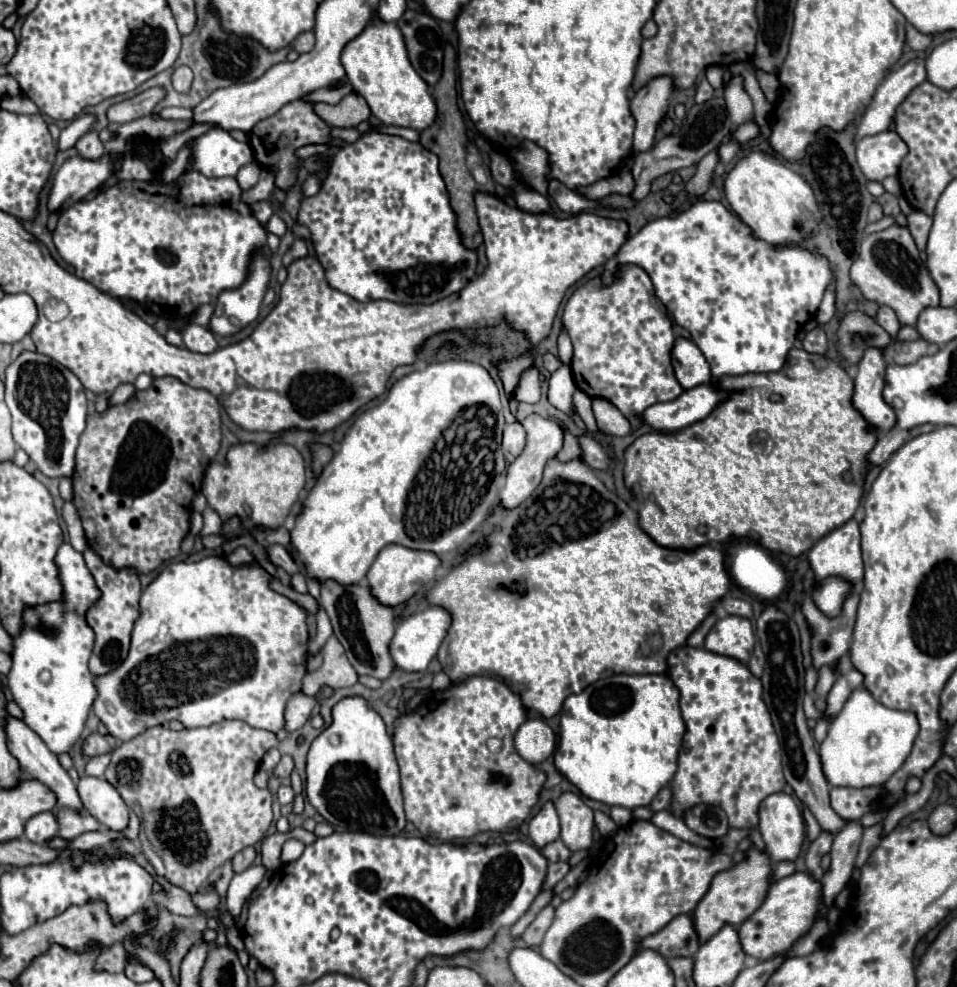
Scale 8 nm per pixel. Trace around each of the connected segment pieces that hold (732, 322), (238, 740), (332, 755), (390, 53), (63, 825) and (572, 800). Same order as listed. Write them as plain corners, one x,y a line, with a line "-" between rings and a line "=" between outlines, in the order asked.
697,200
677,218
667,216
649,222
607,260
601,272
601,284
609,286
617,280
619,268
631,264
641,266
649,274
657,298
667,306
673,320
691,334
691,340
705,354
715,378
781,370
799,328
815,316
833,276
829,262
825,262
819,250
807,250
793,242
773,246
757,238
741,218
717,200
=
223,720
181,732
155,726
113,750
105,778
141,818
141,850
157,876
193,894
215,868
265,838
273,822
273,796
257,788
253,776
263,754
277,742
269,730
=
343,698
333,708
333,724
311,744
305,792
309,802
335,830
365,830
373,836
385,836
399,834
405,828
407,820
393,740
383,718
365,698
=
377,14
371,16
365,30
353,38
341,52
341,62
353,92
361,94
371,112
387,126
405,126
425,130
435,120
435,102
427,82
413,70
403,34
395,22
383,22
=
57,808
55,816
57,816
57,824
59,824
57,834
65,840
73,840
73,838
81,836
83,832
101,828
101,824
91,814
83,814
79,810
61,810
61,808
=
563,792
555,800
561,818
561,840
571,852
591,848
593,838
593,810
573,792

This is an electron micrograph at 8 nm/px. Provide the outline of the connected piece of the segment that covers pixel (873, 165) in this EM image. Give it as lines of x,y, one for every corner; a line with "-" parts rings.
885,130
875,136
865,136
857,144
857,164
867,180
881,182
899,172
903,156
909,152
895,130

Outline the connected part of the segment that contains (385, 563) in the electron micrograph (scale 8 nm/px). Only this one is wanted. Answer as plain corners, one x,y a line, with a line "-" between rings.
385,546
381,554
375,558
367,572
367,582
373,588
375,598
385,606
397,606
417,594
423,586
435,580
437,568
441,566
441,558
437,554
429,554
425,550
409,550
405,546

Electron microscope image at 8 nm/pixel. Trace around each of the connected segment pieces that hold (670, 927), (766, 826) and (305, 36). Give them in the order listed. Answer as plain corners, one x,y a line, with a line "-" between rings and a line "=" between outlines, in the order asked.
679,914
663,930
659,930
653,936
647,936
641,942
641,946
657,950
665,958
675,958
675,956
689,956
691,958
699,950
701,942
699,942
699,936
693,926
693,916
=
785,792
767,796
759,806
759,832
773,862
795,860
805,836
805,824
797,802
=
303,32
303,34
299,34
299,36
295,38
295,42
293,42
293,48
295,48
299,54
309,52
313,46
315,46
315,36
313,36
313,32

